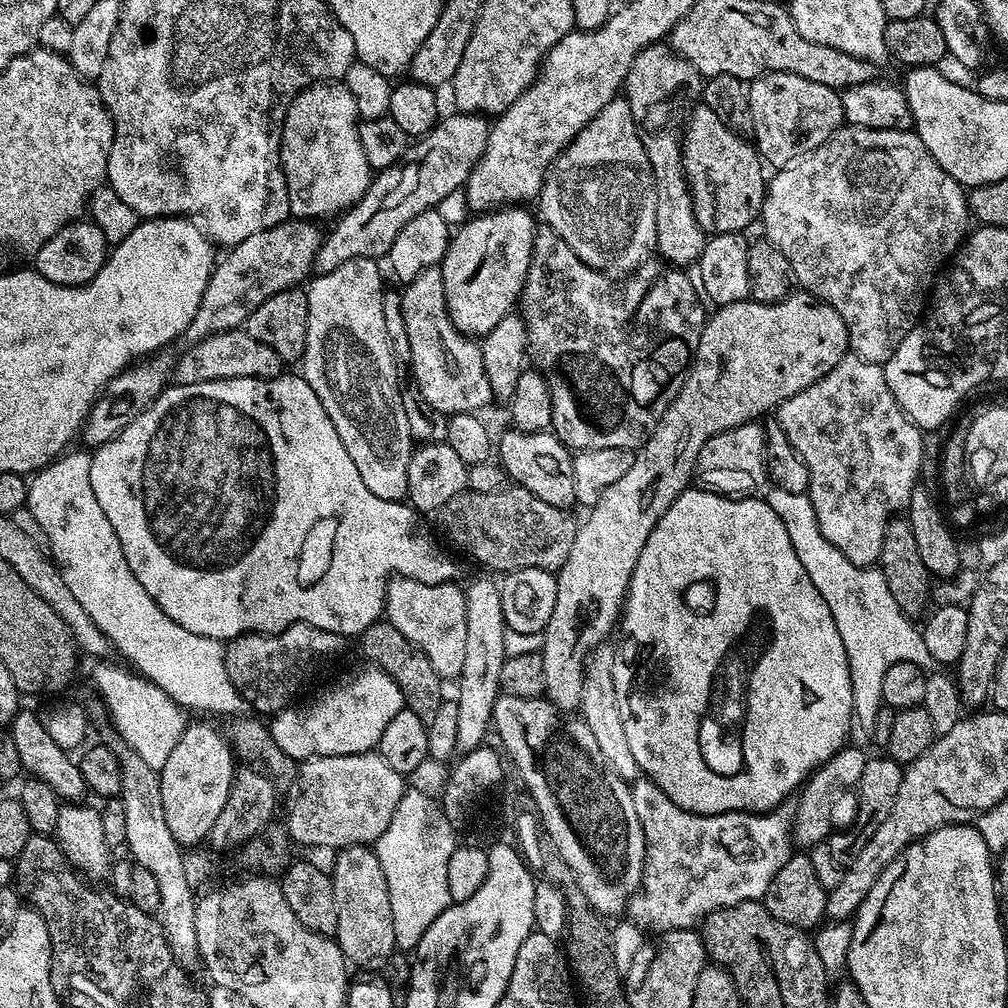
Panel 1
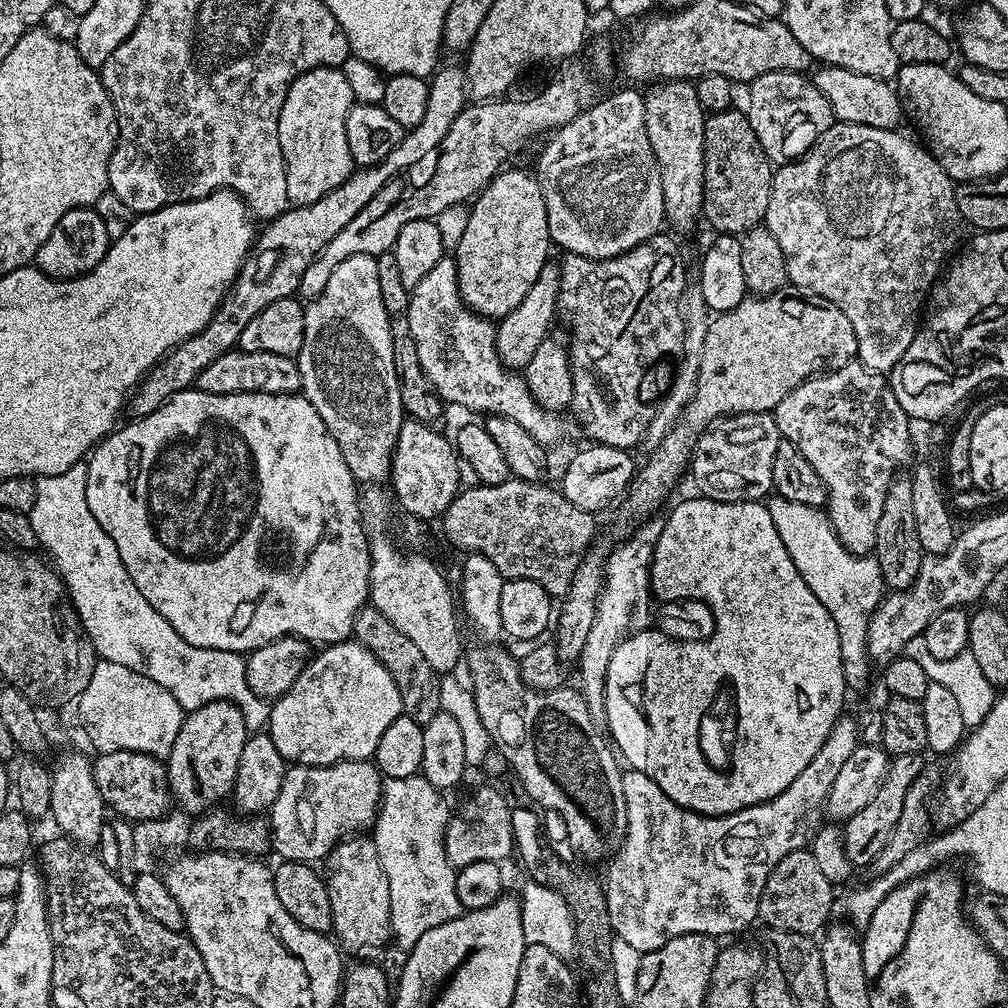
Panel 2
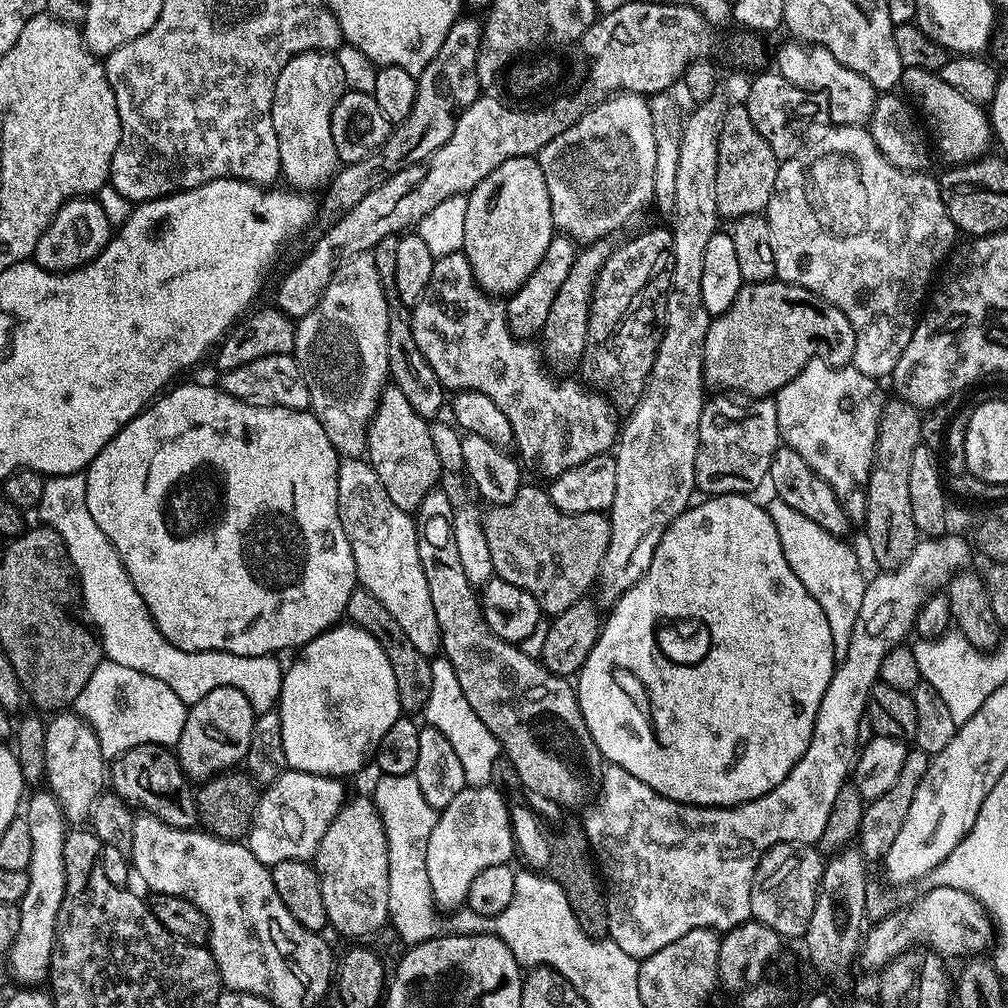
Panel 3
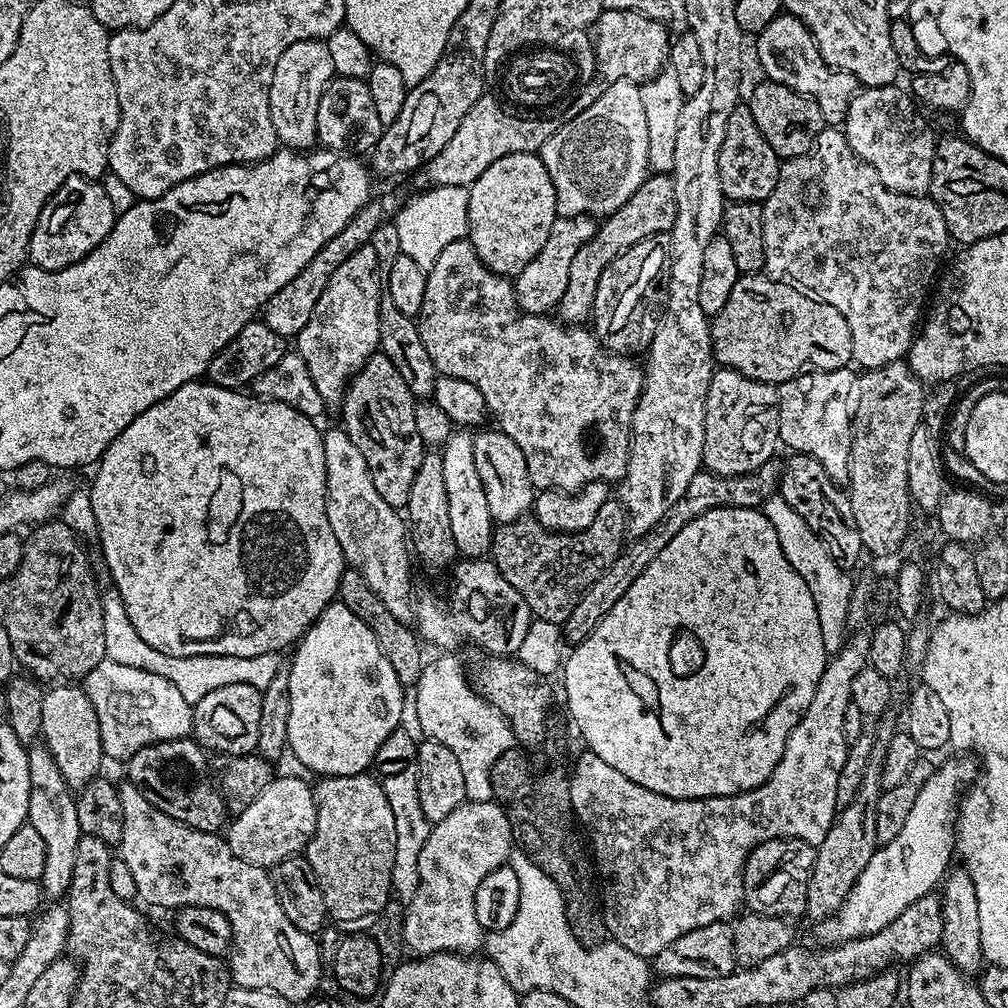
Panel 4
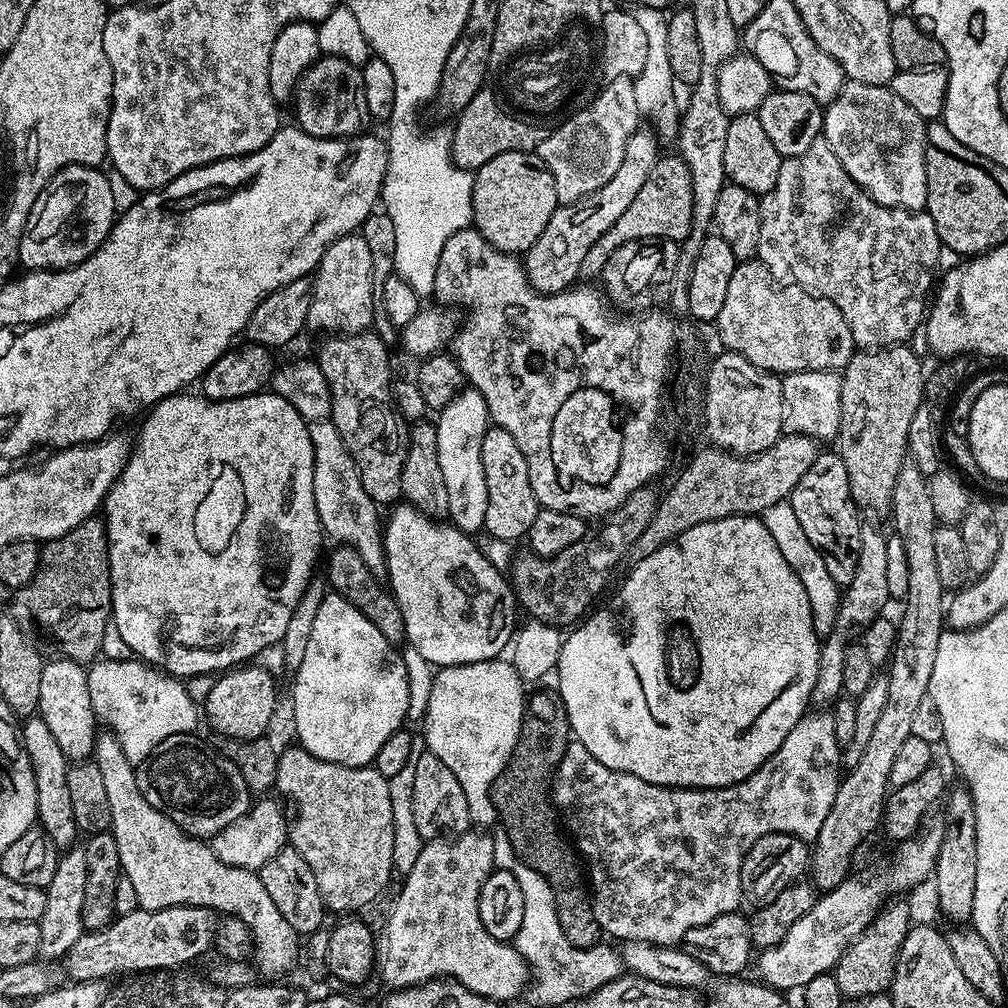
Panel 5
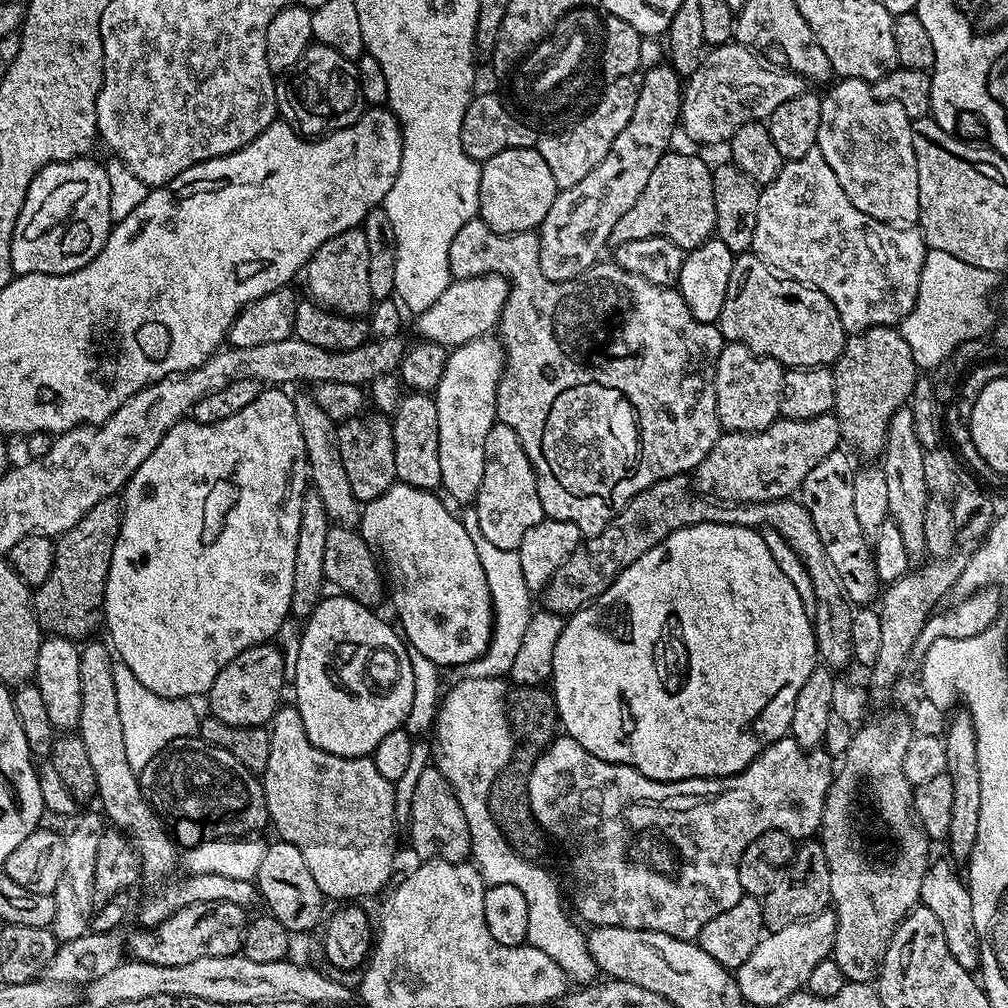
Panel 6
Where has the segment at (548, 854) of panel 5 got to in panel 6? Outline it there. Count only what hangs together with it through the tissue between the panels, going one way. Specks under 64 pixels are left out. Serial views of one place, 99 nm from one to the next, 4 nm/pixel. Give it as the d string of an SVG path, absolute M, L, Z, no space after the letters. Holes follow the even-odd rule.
M544 686L513 687L511 691L507 693L506 707L508 709L508 725L512 728L512 739L515 747L512 749L512 761L497 774L494 778L494 782L490 786L488 805L492 811L492 817L496 819L496 825L502 830L502 834L510 847L512 847L519 856L525 856L526 859L535 861L537 858L540 858L536 856L540 856L544 852L546 833L543 828L538 826L538 822L530 810L530 802L528 801L528 779L530 778L530 770L534 766L534 762L541 756L544 749L556 739L560 716L556 712L555 696Z

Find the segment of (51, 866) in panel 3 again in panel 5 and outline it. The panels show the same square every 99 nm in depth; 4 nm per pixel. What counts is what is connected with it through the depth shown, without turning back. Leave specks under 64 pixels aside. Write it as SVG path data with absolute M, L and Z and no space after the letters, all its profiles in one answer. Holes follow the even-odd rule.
M39 714L27 717L19 725L19 729L20 741L26 750L26 758L30 758L30 766L34 774L36 819L39 827L43 828L44 833L54 841L57 849L67 850L77 843L76 836L78 837L74 810L70 807L70 790L66 786L70 761L66 754L62 754L62 749L58 747L50 726L46 726L46 722Z

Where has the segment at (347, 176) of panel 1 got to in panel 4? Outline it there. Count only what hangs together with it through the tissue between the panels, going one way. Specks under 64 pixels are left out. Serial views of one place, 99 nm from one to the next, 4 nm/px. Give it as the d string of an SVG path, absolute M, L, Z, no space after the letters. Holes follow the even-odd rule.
M303 40L286 46L282 58L278 58L278 66L274 66L274 82L270 82L270 122L274 122L277 141L285 149L308 150L317 143L318 102L322 102L326 86L336 75L333 59L330 58L325 41Z

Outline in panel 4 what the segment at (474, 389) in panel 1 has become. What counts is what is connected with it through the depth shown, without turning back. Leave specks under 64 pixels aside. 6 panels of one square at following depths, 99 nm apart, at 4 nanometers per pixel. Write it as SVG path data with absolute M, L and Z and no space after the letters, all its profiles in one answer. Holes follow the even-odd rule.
M466 238L458 242L450 242L450 246L446 246L446 250L438 254L438 262L434 262L434 266L427 269L426 273L425 293L416 320L418 330L422 334L422 342L426 345L426 354L430 354L430 362L434 362L439 375L474 382L474 386L482 390L482 398L486 398L486 406L491 419L497 420L493 421L498 425L500 431L510 434L510 438L518 442L518 450L522 450L522 458L526 458L533 489L558 488L562 492L575 492L577 488L586 486L595 480L619 482L626 474L626 462L632 437L632 419L644 385L644 368L636 365L631 355L609 352L587 327L569 326L548 314L535 316L529 312L523 312L516 301L513 281L509 277L491 272L482 262L482 258L478 258L474 246Z

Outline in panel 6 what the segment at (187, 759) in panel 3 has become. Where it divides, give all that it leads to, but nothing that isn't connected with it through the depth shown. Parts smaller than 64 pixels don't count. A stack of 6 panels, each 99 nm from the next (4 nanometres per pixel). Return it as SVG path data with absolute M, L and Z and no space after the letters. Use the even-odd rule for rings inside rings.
M265 642L249 648L241 648L235 658L214 678L206 693L208 708L215 719L230 726L259 728L267 725L281 707L280 691L286 677L282 666L282 654L275 643Z

